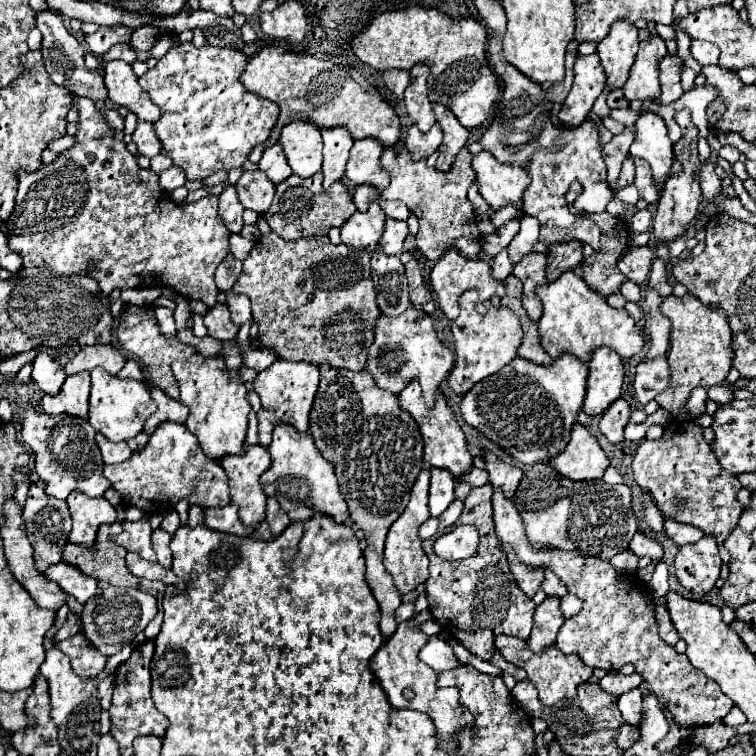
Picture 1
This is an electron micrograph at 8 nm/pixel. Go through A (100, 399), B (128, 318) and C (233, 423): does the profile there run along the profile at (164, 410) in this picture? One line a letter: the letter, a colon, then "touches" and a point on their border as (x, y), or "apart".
A: touches (155, 406)
B: touches (164, 391)
C: touches (186, 407)

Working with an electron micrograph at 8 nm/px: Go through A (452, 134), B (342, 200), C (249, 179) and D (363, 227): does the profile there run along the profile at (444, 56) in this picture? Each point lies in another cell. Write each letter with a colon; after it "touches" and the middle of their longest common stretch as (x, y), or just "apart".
A: touches (452, 113)
B: apart
C: apart
D: apart

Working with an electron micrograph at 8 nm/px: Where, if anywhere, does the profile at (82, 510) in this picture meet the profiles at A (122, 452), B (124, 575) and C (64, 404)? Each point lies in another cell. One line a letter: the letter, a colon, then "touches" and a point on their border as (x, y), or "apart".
A: apart
B: touches (95, 535)
C: apart

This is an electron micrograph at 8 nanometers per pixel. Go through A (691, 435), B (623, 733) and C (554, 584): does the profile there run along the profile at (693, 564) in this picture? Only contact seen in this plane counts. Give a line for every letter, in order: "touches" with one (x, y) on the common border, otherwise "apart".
A: touches (713, 536)
B: apart
C: apart

